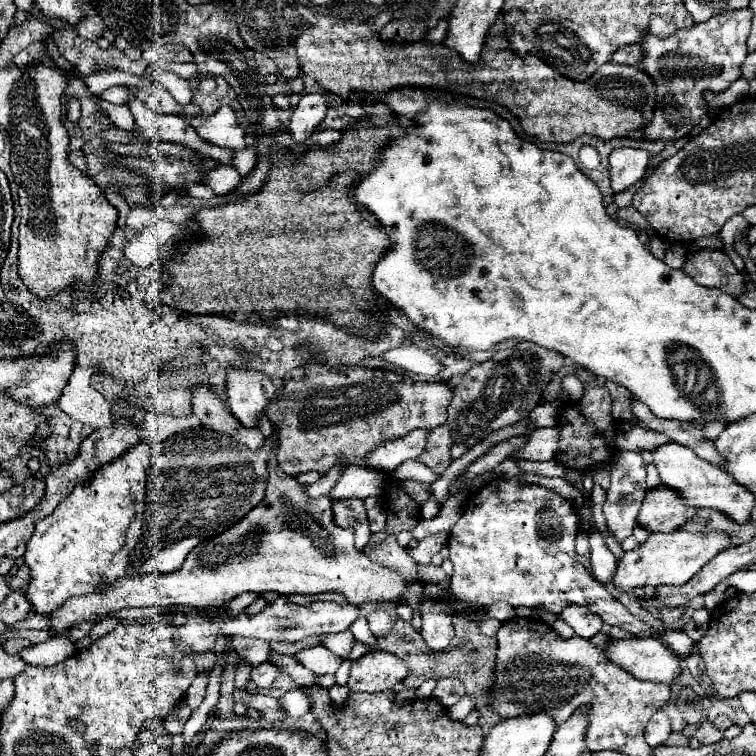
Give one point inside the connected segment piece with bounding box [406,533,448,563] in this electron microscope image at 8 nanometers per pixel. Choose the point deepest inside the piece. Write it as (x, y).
(426, 549)

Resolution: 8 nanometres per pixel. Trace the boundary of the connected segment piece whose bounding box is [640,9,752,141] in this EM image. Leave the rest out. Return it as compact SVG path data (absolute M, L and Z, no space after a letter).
M752 9L720 13L692 29L680 29L668 39L648 35L642 41L646 51L640 67L654 79L662 107L656 107L652 123L644 127L644 135L654 141L676 141L688 135L708 113L704 93L722 93L742 77L742 63L748 55L748 35L752 25Z

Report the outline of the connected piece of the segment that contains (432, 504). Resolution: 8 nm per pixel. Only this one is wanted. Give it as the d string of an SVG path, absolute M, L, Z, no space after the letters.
M430 497L424 505L422 505L422 511L420 511L420 519L434 519L436 515L438 515L438 511L440 511L440 505L436 503L436 499L434 497Z

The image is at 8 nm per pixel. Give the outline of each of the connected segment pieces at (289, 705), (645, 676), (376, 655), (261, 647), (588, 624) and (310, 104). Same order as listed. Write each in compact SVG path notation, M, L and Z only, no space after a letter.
M306 687L290 691L280 701L282 701L282 709L286 709L286 715L290 717L300 717L312 709L312 699L308 697Z
M654 637L648 639L608 639L608 657L642 681L676 683L680 663L676 655Z
M370 651L352 661L348 689L362 693L376 693L392 689L410 675L406 663L388 651Z
M232 636L233 650L253 667L264 663L270 654L269 642L262 639Z
M570 605L566 607L562 613L560 613L560 619L566 621L578 637L584 637L584 639L592 639L594 635L600 633L602 629L602 619L596 617L594 613L590 613L588 609L582 609L578 605Z
M302 97L298 107L292 113L288 133L296 139L296 143L304 143L322 123L328 111L328 97Z

